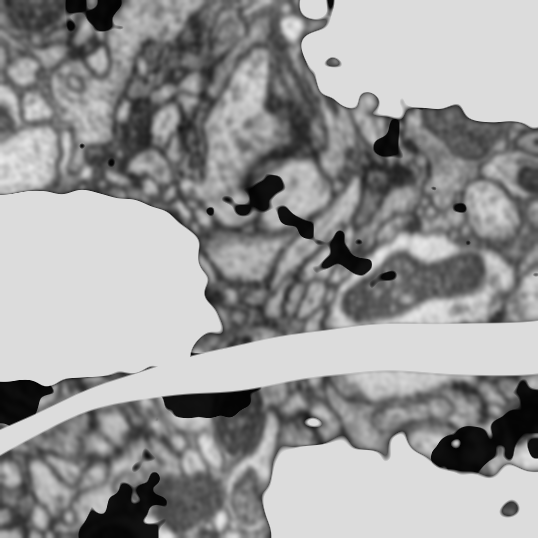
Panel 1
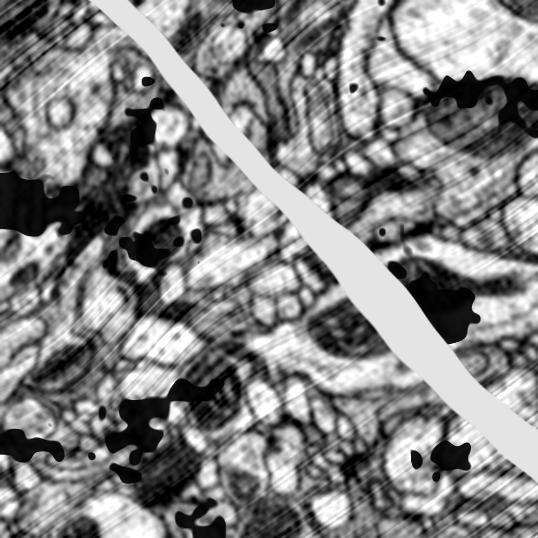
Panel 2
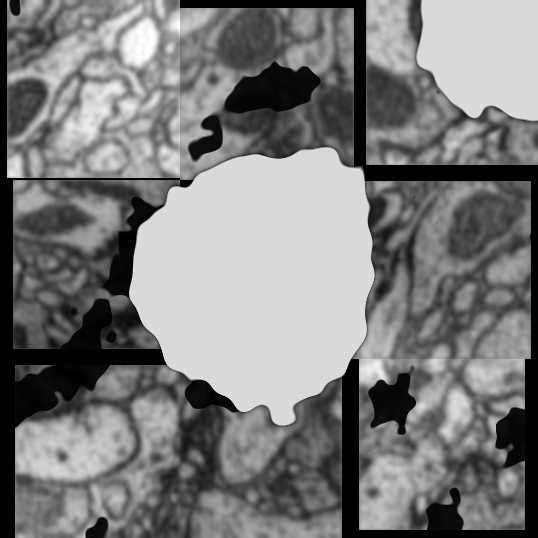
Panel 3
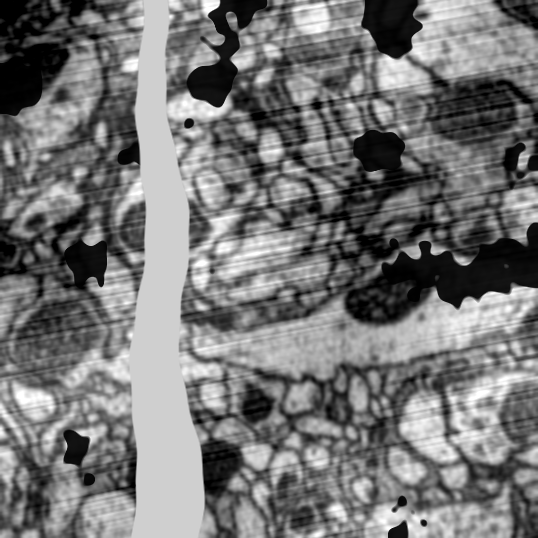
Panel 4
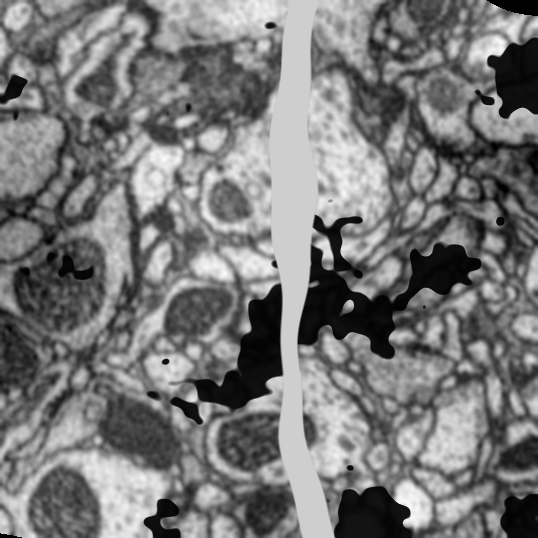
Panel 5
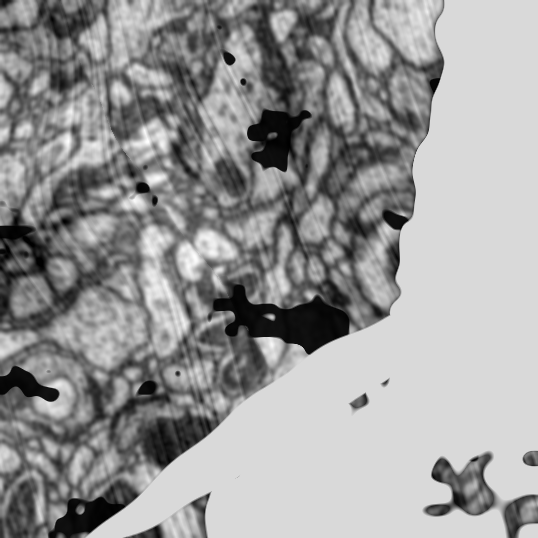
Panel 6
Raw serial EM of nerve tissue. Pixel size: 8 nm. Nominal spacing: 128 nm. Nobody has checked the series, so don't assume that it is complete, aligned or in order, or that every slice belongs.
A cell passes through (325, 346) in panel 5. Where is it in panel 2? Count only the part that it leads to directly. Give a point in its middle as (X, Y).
(289, 308)

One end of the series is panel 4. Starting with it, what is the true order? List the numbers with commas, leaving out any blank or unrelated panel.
4, 2, 1, 6, 3, 5

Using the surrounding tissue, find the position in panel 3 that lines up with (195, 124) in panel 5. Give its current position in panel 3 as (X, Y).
(337, 421)

